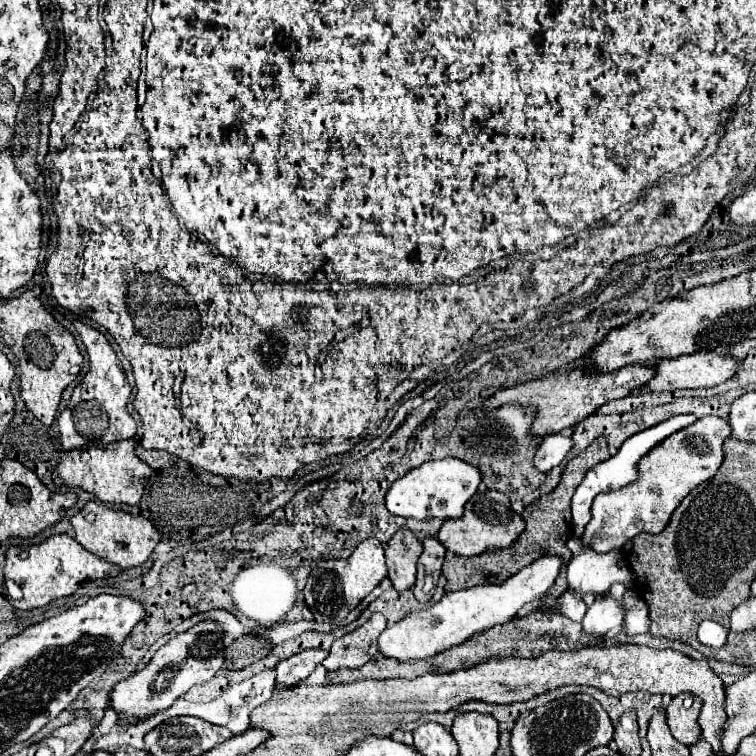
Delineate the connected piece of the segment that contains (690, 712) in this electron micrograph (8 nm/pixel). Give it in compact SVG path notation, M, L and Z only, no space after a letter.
M691 693L673 697L667 707L667 725L671 727L673 737L683 745L693 745L701 737L701 727L697 723L699 711L701 701Z

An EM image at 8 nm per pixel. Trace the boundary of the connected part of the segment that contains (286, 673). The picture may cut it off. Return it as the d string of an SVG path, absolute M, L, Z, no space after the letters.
M307 649L301 651L289 659L283 659L277 663L277 679L275 687L295 687L299 681L307 679L313 669L327 657L327 651L321 649Z

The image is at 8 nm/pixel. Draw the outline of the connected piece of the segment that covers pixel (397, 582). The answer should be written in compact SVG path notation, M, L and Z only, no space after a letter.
M407 527L399 529L385 549L389 579L397 591L407 591L415 585L417 561L423 553L423 543Z

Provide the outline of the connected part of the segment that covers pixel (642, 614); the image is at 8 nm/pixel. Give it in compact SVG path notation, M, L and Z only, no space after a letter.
M621 583L611 585L611 595L621 599L623 605L627 607L627 615L625 615L625 623L623 623L623 631L629 635L639 635L639 633L647 633L649 631L649 613L647 613L647 603L641 599L641 595L633 593L631 589L627 589Z

